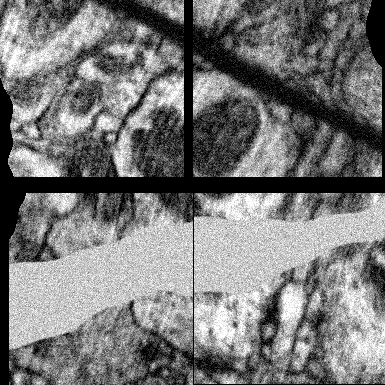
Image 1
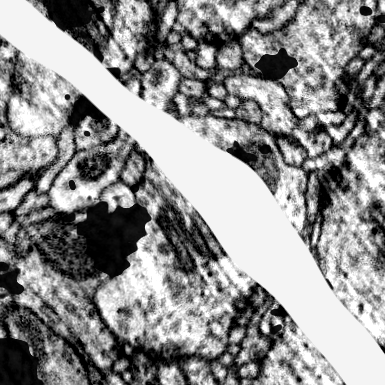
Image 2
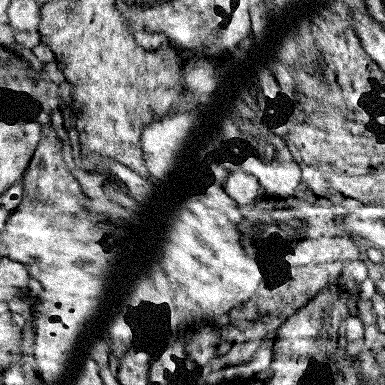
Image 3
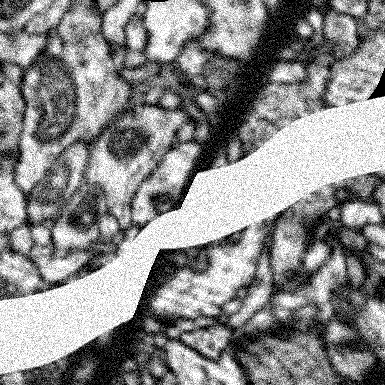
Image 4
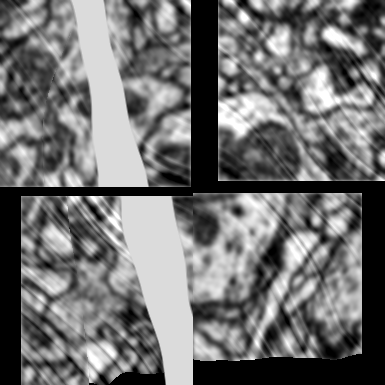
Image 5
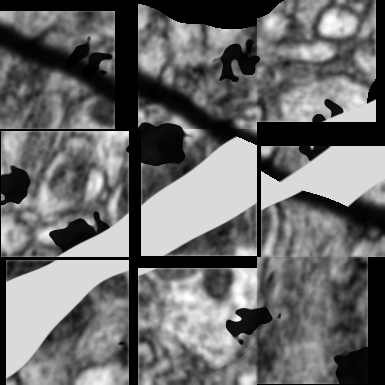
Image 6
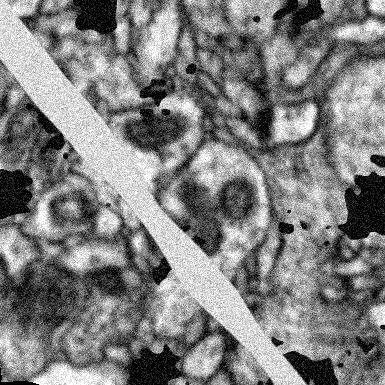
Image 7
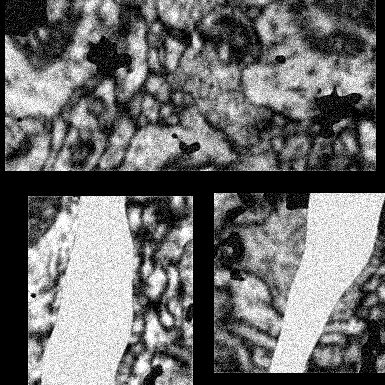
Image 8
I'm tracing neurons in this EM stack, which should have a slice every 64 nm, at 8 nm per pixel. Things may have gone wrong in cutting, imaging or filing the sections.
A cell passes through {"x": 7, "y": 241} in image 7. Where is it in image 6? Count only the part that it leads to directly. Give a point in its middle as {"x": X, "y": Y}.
{"x": 12, "y": 237}

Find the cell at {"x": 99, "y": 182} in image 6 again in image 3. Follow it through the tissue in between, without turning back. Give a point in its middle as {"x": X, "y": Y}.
{"x": 242, "y": 187}

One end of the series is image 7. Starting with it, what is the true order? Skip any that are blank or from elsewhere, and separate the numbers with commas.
7, 6, 4, 5, 1, 8, 2, 3

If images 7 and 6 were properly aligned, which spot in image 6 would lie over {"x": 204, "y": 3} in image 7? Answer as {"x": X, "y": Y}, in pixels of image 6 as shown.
{"x": 186, "y": 41}

